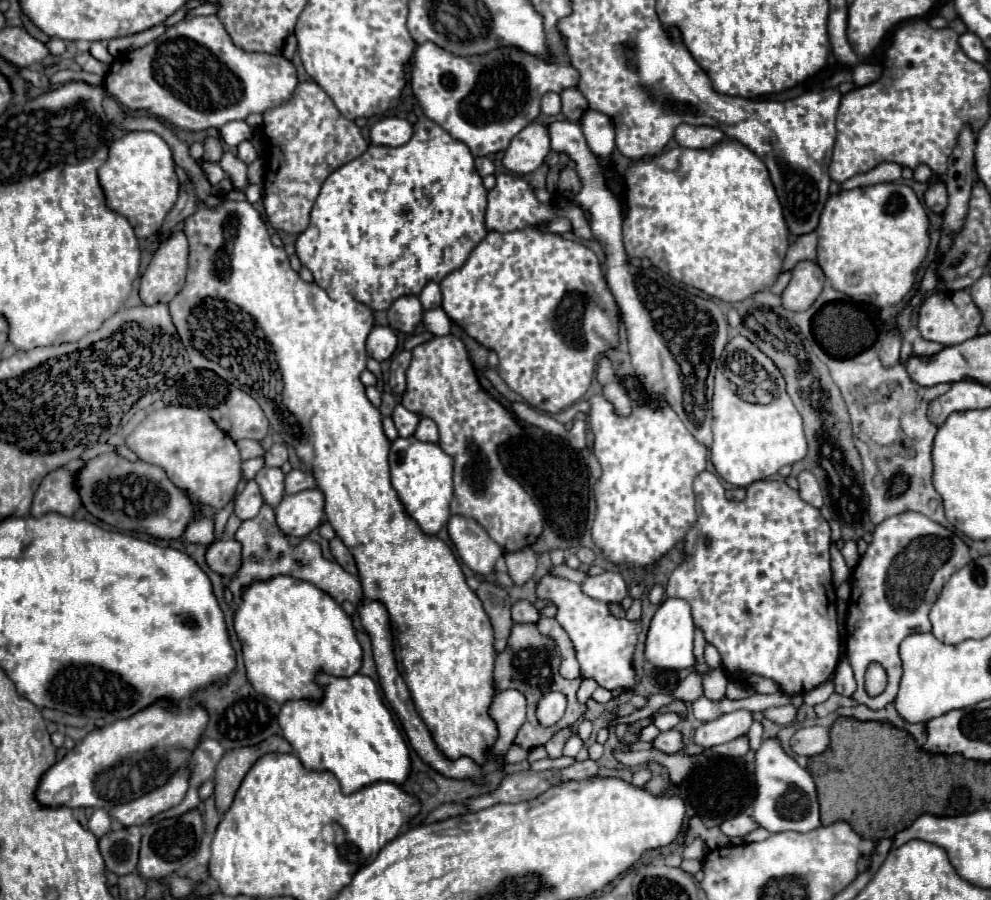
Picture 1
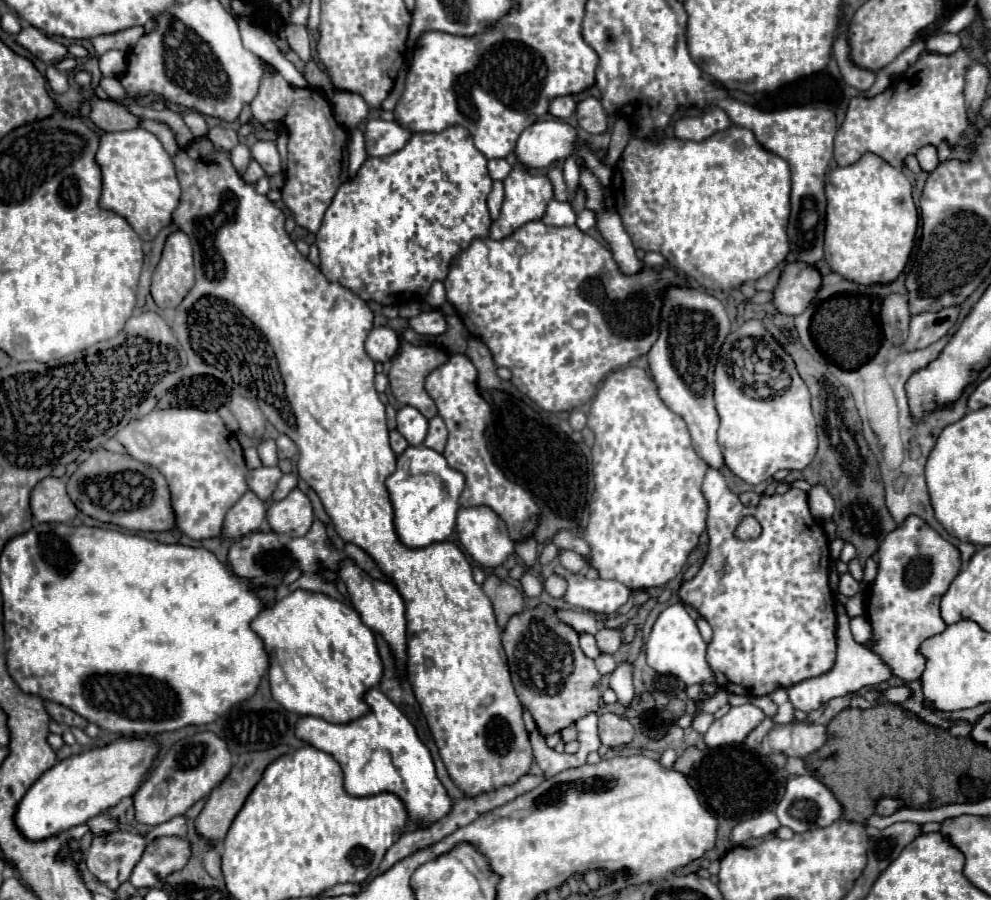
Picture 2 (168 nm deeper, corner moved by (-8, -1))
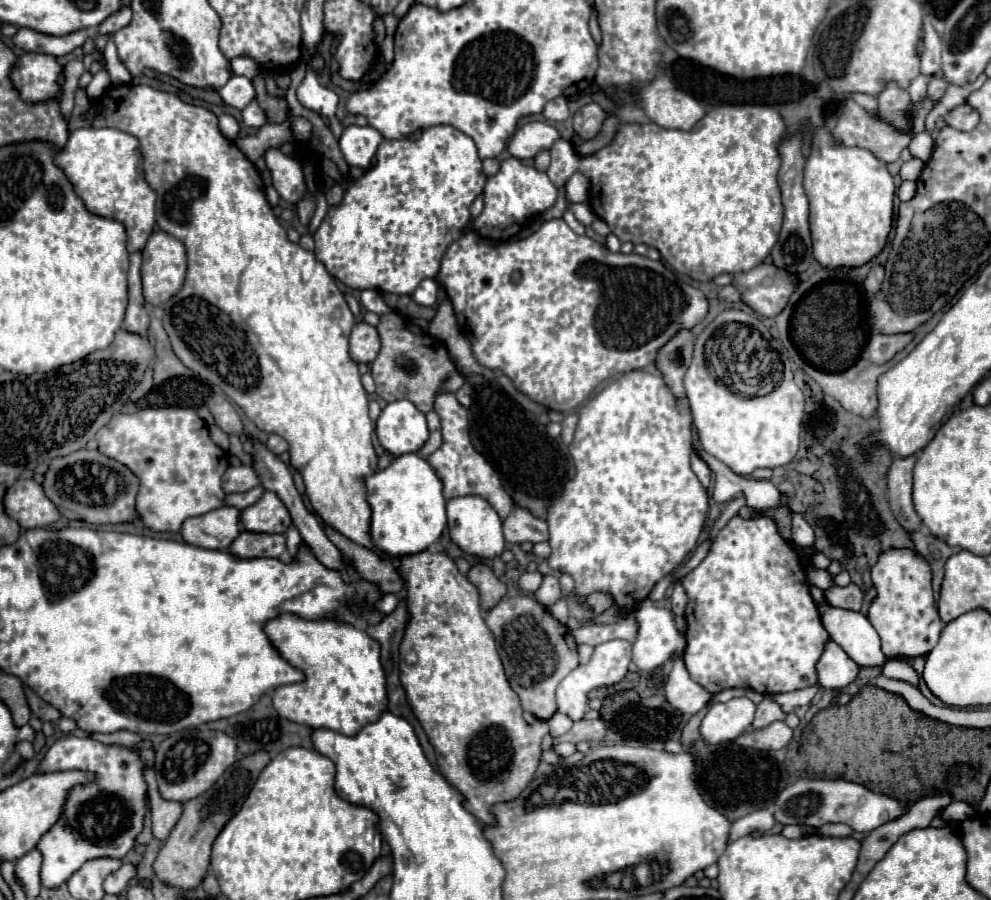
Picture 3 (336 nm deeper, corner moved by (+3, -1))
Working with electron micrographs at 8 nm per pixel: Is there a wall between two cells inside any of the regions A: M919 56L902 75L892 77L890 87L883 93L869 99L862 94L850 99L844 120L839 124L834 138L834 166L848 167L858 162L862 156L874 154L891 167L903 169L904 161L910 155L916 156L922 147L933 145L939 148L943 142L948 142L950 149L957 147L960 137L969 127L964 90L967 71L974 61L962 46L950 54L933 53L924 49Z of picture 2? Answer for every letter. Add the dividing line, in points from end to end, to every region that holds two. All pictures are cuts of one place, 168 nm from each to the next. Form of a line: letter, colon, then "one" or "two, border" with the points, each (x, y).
A: one

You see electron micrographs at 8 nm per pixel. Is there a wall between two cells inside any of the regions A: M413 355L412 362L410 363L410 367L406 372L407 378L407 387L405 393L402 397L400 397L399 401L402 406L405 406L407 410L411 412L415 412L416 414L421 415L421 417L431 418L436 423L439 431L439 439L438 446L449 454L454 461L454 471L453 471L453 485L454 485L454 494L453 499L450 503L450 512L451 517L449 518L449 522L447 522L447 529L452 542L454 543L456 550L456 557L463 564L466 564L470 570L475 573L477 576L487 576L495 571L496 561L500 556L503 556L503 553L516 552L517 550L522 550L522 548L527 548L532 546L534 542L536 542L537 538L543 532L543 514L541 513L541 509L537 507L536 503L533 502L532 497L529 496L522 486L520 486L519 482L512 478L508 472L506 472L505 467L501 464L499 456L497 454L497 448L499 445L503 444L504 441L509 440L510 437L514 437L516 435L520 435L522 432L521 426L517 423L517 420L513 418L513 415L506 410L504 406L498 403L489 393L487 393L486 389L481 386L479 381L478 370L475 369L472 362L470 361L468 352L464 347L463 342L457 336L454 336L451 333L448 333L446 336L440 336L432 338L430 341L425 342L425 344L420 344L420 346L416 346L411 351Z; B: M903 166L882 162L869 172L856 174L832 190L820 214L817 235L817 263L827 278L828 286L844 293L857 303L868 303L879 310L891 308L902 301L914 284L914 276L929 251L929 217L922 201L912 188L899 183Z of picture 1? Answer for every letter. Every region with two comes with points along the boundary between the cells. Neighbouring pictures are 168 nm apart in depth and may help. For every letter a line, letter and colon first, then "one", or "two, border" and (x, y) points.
A: two, border (451, 515), (460, 513), (475, 519), (503, 552)
B: two, border (897, 182), (879, 181), (848, 189), (839, 187)

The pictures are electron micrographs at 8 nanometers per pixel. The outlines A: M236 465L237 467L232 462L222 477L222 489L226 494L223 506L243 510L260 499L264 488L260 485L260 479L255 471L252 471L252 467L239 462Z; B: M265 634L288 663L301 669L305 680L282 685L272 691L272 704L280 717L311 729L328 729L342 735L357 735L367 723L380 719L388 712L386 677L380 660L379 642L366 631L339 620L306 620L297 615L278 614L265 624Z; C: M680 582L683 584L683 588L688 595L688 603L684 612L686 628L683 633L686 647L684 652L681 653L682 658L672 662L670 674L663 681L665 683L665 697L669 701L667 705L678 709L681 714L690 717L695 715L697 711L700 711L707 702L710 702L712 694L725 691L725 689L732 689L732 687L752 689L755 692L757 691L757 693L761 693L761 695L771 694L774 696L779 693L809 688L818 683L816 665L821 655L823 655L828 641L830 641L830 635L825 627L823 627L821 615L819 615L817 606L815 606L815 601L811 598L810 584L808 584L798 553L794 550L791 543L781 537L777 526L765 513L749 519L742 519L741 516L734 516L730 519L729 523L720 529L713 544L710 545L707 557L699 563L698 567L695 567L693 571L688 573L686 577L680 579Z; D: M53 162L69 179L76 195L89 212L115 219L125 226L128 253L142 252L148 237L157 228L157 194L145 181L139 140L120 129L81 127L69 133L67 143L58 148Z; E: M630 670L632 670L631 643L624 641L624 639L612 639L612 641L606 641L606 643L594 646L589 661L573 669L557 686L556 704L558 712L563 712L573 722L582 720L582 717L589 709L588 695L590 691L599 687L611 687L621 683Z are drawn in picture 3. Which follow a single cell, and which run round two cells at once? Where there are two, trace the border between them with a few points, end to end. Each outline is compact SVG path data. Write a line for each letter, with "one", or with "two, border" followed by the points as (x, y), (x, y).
A: two, border (259, 485), (243, 492), (228, 492), (226, 494)
B: one
C: two, border (682, 658), (681, 660), (688, 674), (711, 694)
D: one
E: one

